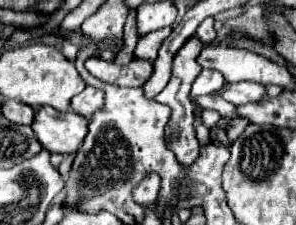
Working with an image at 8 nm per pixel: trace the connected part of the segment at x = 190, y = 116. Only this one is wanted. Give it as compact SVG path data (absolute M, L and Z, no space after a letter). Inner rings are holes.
M196 35L190 37L190 41L186 41L186 45L182 45L182 49L174 57L172 79L168 81L166 89L156 97L156 101L164 103L164 105L168 105L172 109L172 117L170 117L170 121L166 125L166 147L170 151L174 151L178 163L184 165L184 167L190 167L198 159L198 153L200 153L200 145L198 145L196 131L194 131L194 105L190 101L190 87L192 87L194 79L198 77L198 73L202 71L202 67L196 63L196 57L202 51L202 47L204 47L204 43L198 41Z

